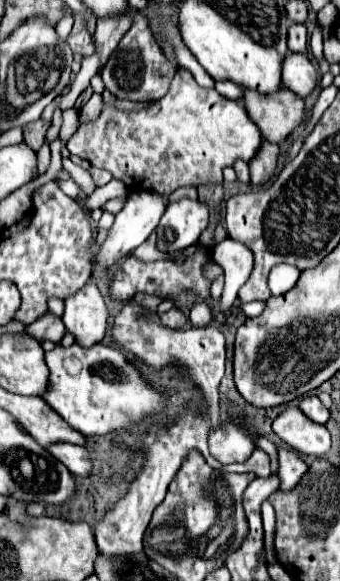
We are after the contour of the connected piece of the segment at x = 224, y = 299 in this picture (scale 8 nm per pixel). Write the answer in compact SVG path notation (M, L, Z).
M227 237L213 247L213 261L219 263L225 271L225 289L219 301L219 309L229 319L233 301L237 299L237 291L251 275L253 253L247 251L245 243Z

